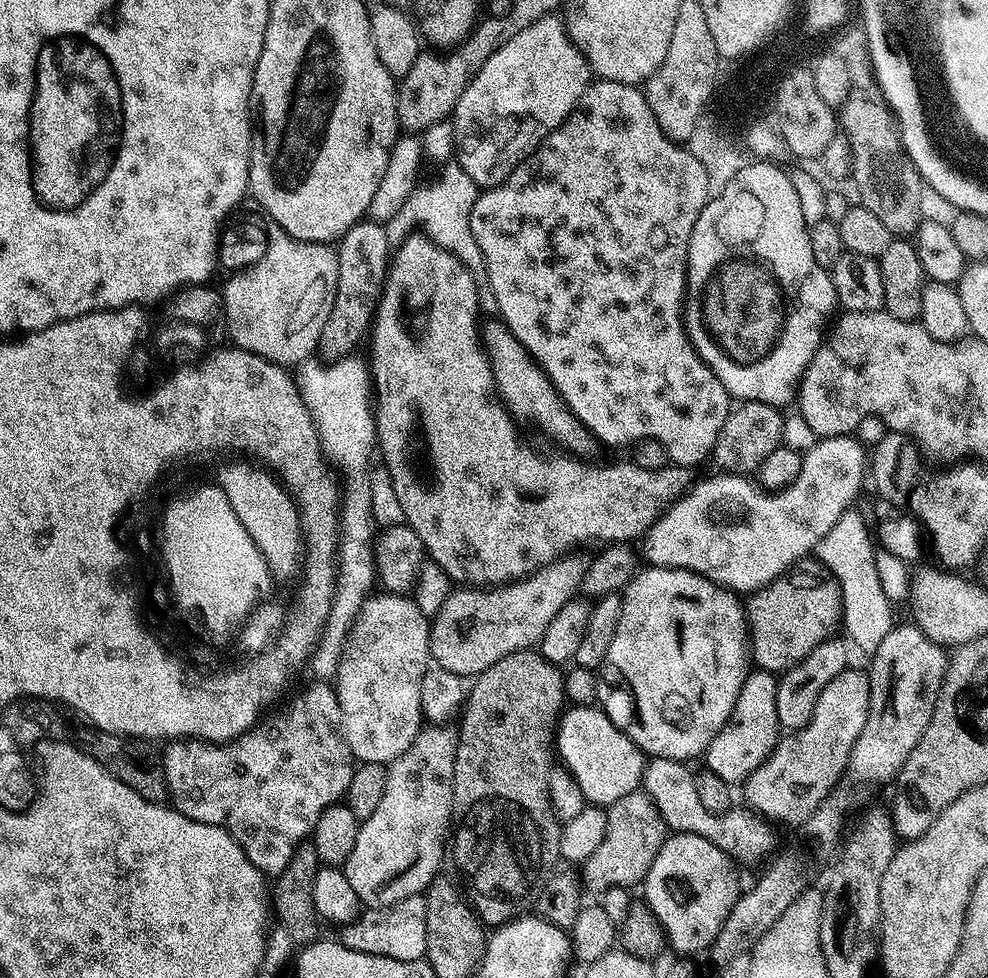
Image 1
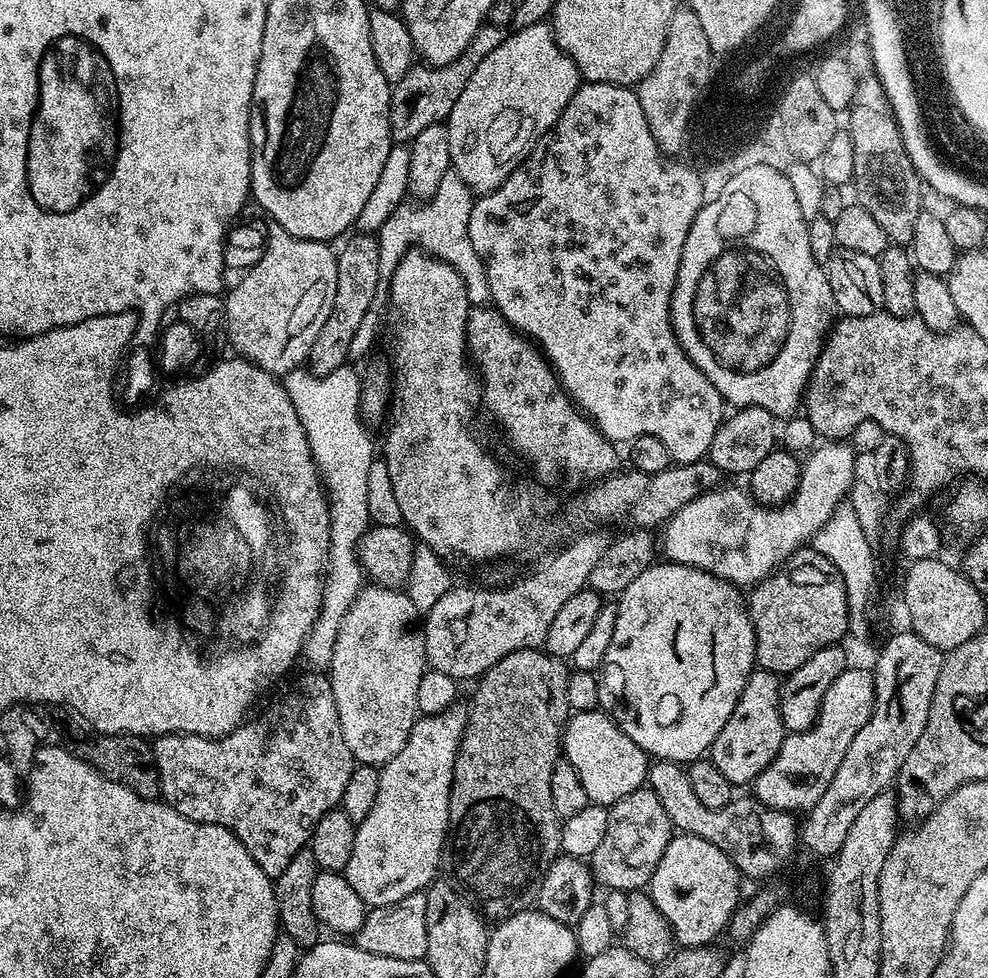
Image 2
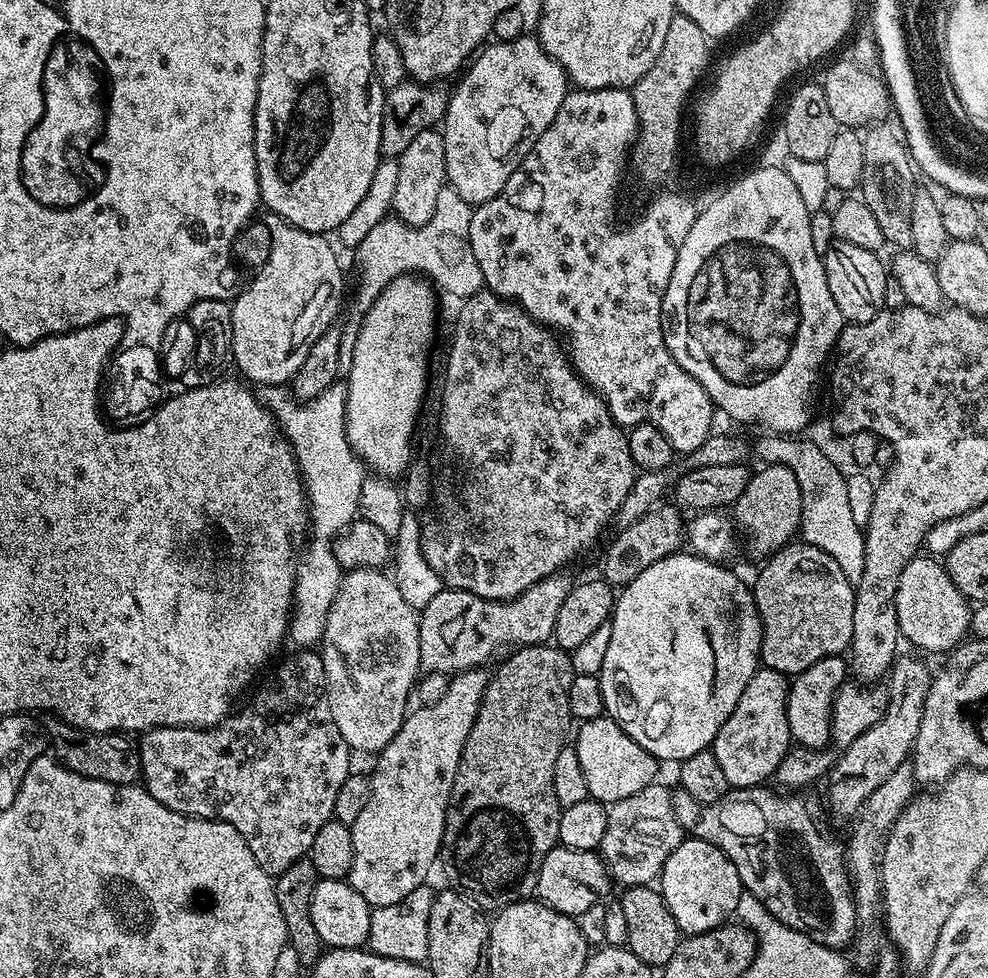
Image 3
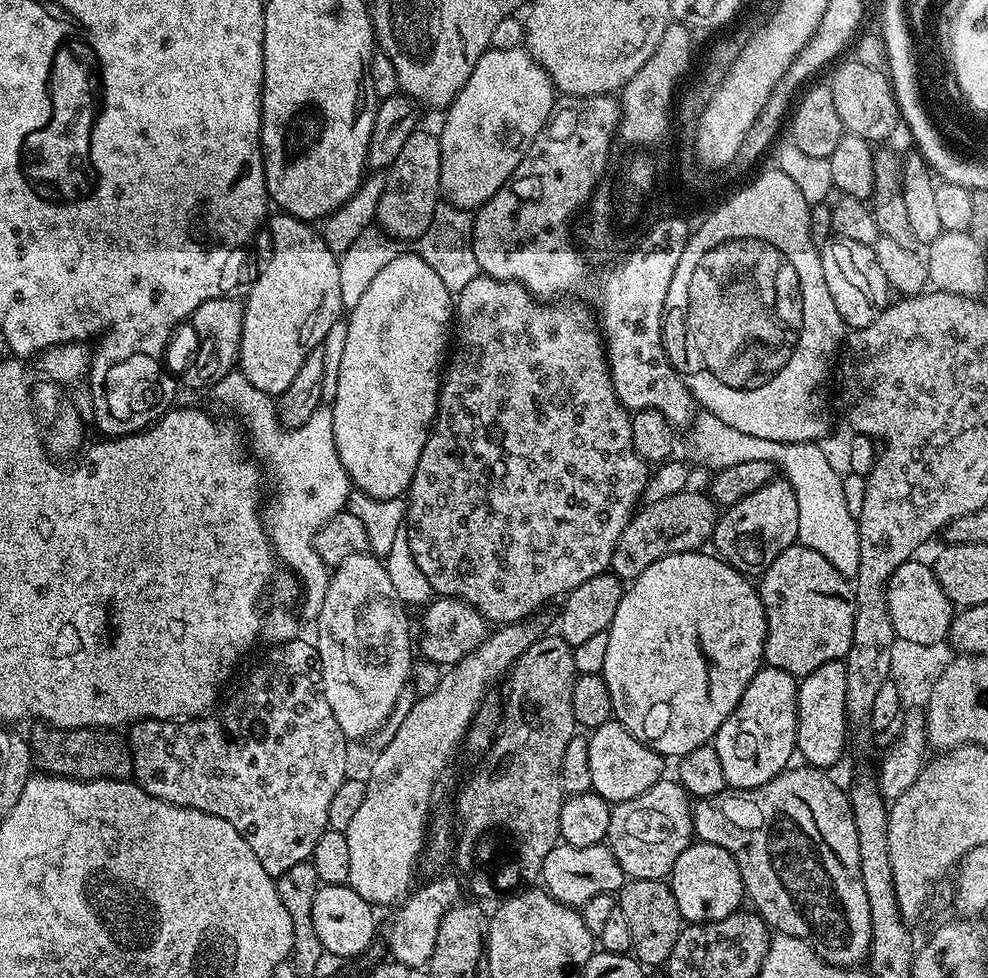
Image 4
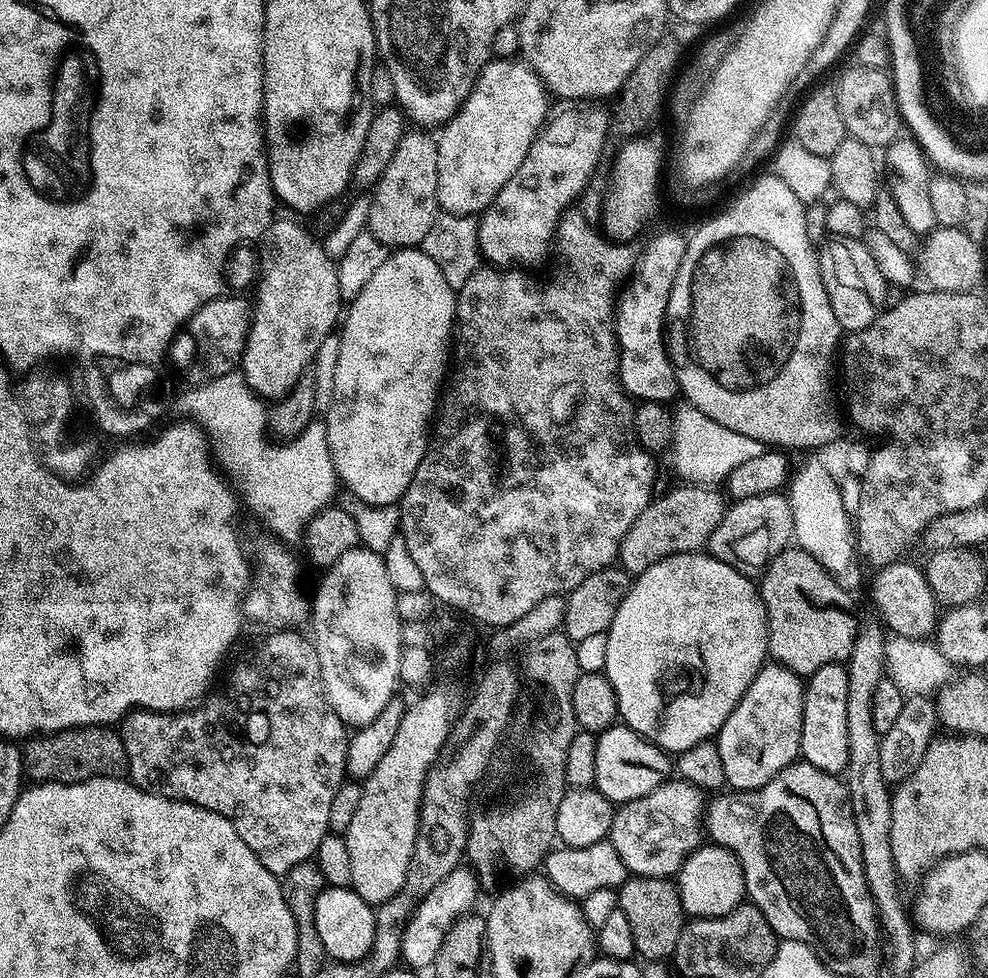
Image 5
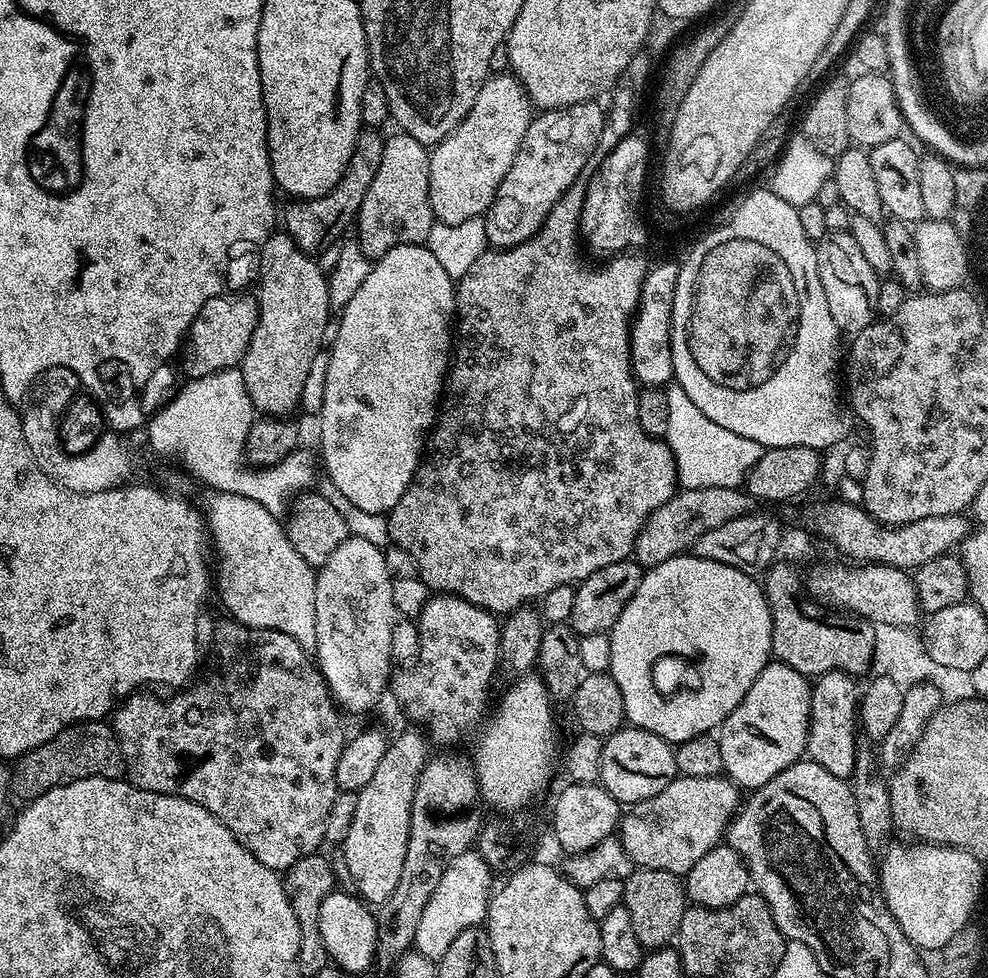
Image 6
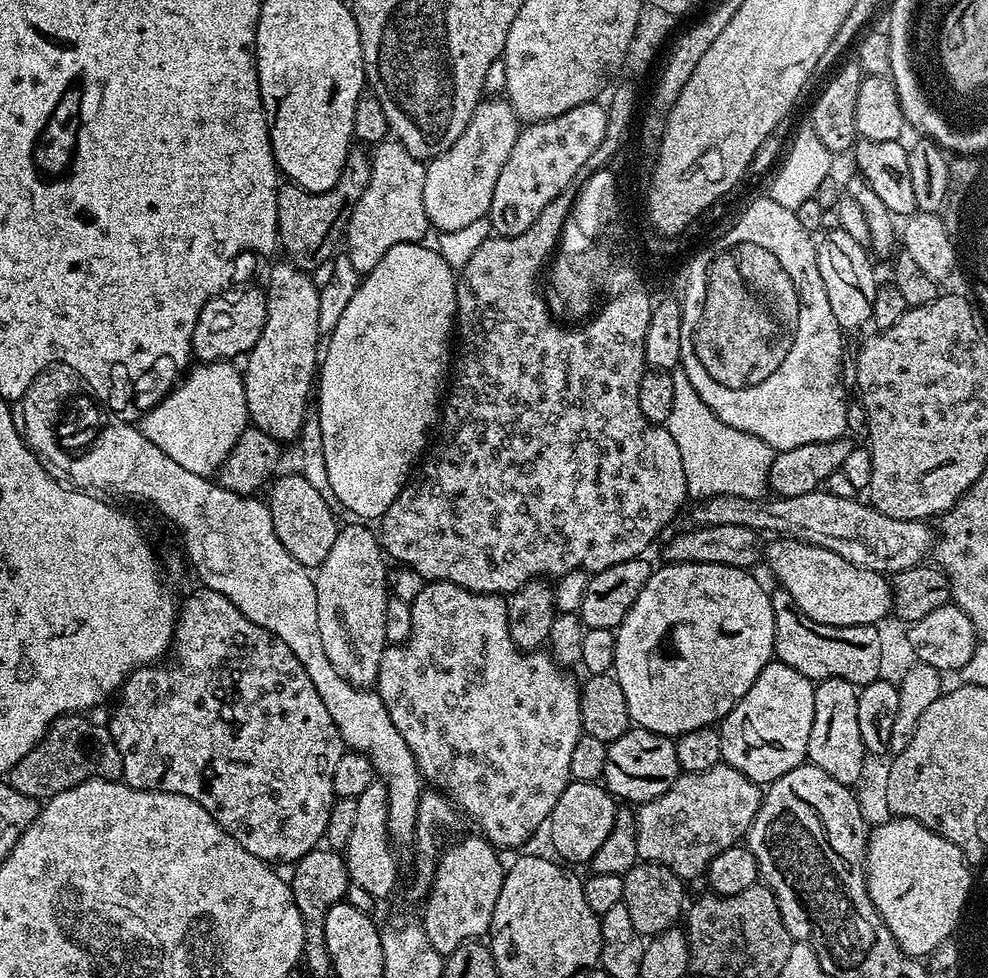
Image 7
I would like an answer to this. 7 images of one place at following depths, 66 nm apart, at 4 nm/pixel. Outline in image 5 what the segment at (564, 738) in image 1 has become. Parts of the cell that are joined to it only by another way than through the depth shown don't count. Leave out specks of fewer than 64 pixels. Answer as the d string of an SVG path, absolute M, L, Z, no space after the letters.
M613 726L596 737L598 755L596 760L596 783L594 787L612 801L613 805L625 804L627 800L648 796L674 772L669 753L652 744L646 737L639 736L633 728Z

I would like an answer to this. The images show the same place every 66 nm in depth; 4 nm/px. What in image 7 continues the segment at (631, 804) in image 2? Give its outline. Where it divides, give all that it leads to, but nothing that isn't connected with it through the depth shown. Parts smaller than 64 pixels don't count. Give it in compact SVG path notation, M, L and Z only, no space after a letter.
M723 762L702 774L683 773L670 790L666 790L666 794L635 809L636 855L641 861L666 865L685 882L691 882L695 876L703 877L708 871L708 863L718 858L722 850L737 847L747 837L748 827L750 822L754 822L754 814L758 814L761 799L761 785L753 782L746 773L734 770Z

